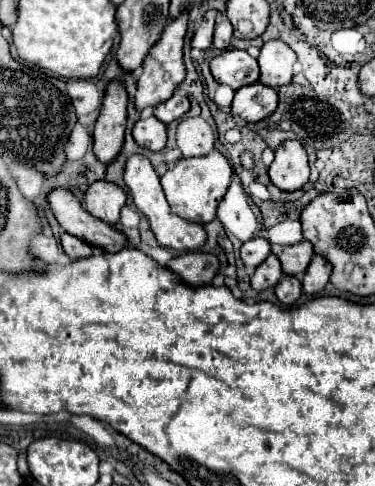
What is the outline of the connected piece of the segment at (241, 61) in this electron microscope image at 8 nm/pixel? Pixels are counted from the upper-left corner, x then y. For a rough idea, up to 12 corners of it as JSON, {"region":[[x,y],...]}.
{"region":[[240,49],[210,61],[214,79],[234,91],[256,83],[258,61]]}

